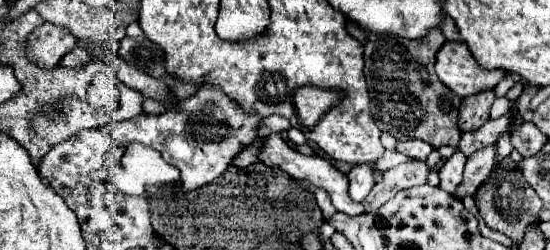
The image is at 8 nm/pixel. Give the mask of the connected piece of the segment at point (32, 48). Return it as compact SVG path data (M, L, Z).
M44 23L28 39L28 55L40 67L56 67L60 59L76 47L76 37L58 25Z

